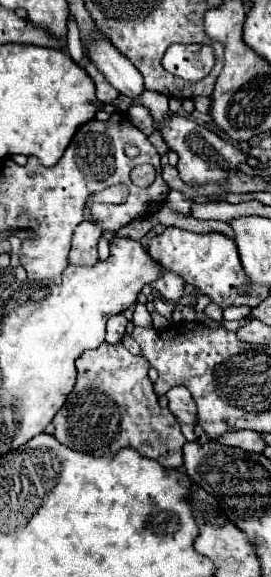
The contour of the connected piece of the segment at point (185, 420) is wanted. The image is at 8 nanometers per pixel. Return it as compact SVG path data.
M172 387L166 393L166 397L170 401L170 411L176 415L180 425L194 427L198 417L196 417L196 405L194 405L194 399L192 399L190 391L186 387Z

